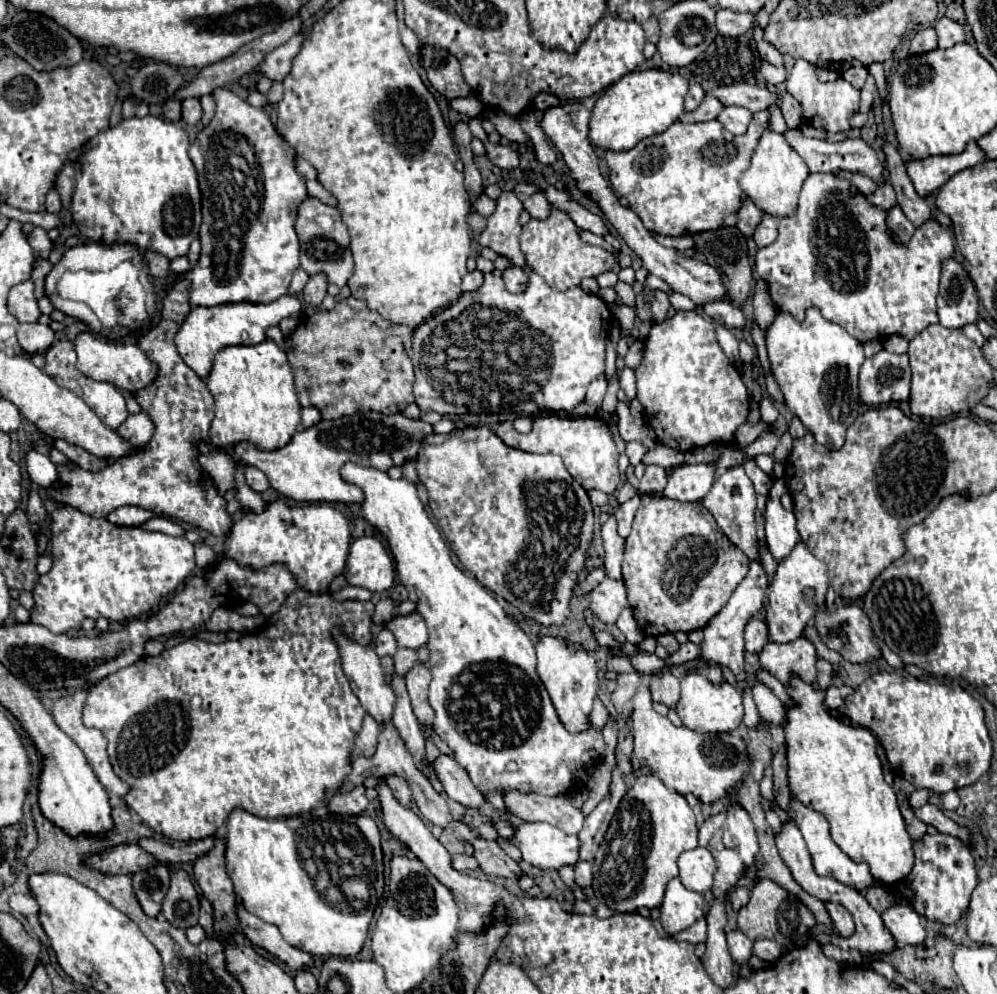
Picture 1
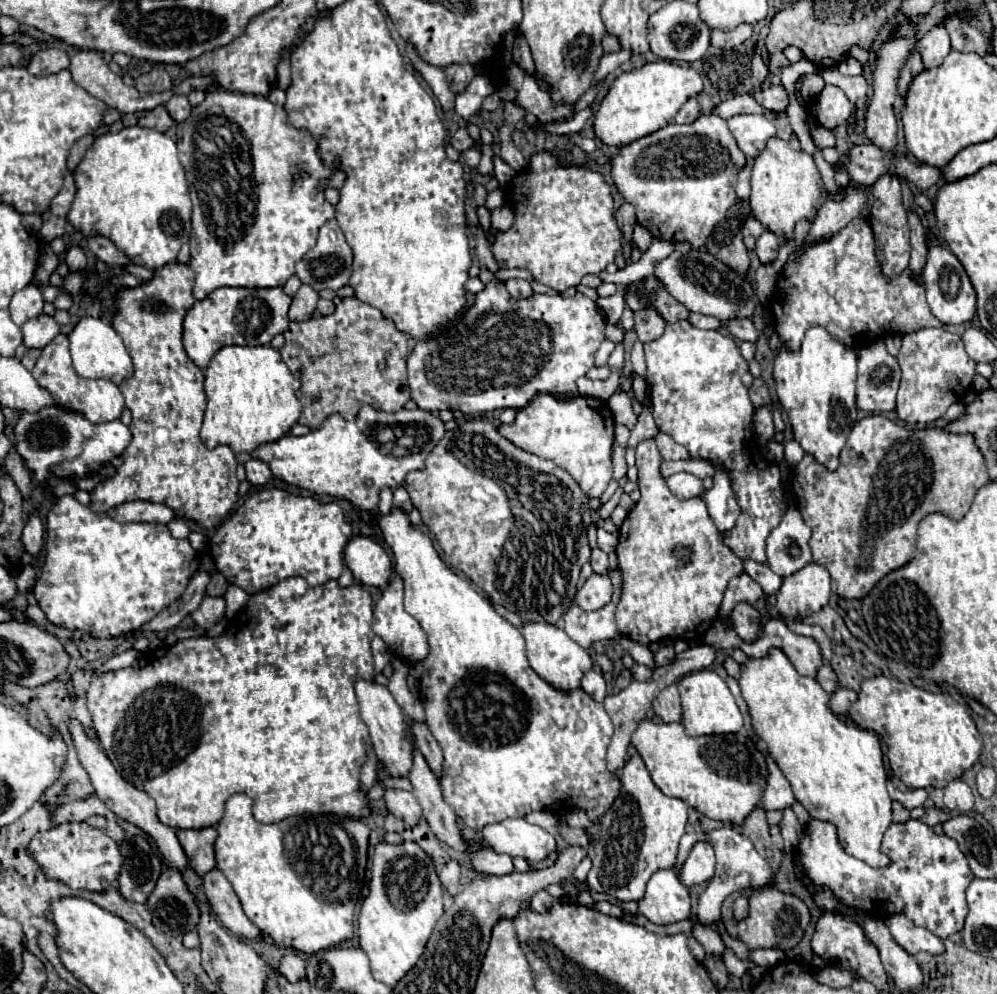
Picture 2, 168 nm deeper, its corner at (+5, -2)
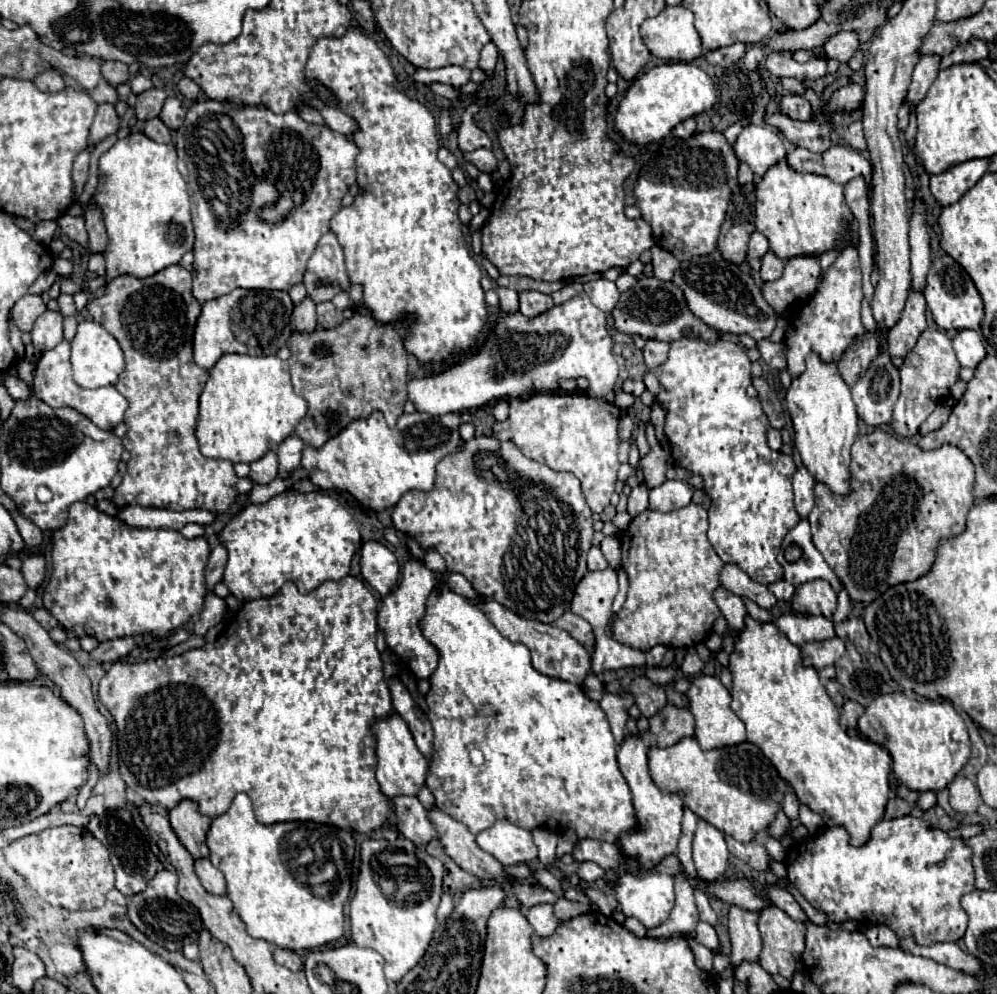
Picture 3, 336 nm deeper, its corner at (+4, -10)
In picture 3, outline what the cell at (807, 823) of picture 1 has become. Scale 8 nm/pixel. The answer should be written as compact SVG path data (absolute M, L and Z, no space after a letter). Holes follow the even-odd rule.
M905 815L905 817L897 817L897 819L889 819L889 821L879 821L873 831L871 831L871 837L865 845L861 847L855 847L851 845L851 839L849 839L849 833L845 831L845 827L829 827L827 831L823 831L821 835L815 835L813 839L809 841L803 841L803 843L795 843L789 851L787 851L787 857L785 857L785 865L787 865L787 873L789 873L789 881L793 883L793 887L821 913L827 915L829 921L847 921L847 919L853 919L853 921L879 921L881 919L885 921L885 925L899 937L899 939L905 939L905 937L913 937L917 943L921 945L929 945L929 943L945 943L945 941L959 941L967 929L967 913L963 911L959 899L973 891L975 889L975 871L973 871L973 865L971 865L971 851L969 851L969 845L963 841L963 839L953 839L949 837L945 831L941 829L933 829L929 827L923 819L917 819L917 817L911 817L911 815Z

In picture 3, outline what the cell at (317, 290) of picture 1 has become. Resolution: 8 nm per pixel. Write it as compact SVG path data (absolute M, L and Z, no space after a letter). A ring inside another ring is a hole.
M309 297L303 303L295 305L293 315L291 315L291 323L293 323L295 331L301 331L301 333L313 333L315 331L315 325L317 325L315 303Z

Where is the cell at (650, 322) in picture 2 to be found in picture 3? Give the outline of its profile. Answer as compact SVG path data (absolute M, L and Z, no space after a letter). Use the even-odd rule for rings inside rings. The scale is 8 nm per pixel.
M649 339L647 345L645 345L645 349L643 349L647 369L659 367L661 363L665 363L665 359L667 359L667 351L669 351L669 345L667 345L667 343L663 343L663 341L655 341L655 339Z

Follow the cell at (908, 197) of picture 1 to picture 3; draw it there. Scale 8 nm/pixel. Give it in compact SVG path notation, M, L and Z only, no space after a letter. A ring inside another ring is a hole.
M911 291L899 323L889 331L887 343L891 357L905 357L917 343L921 331L925 331L925 299L921 293Z

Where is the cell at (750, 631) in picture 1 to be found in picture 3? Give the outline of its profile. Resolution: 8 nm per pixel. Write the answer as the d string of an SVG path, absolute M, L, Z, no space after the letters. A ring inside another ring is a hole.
M717 587L717 591L713 591L713 599L721 609L723 617L727 619L729 627L735 631L741 631L745 627L745 615L747 615L747 609L741 597L733 595L731 591L725 591L725 587Z

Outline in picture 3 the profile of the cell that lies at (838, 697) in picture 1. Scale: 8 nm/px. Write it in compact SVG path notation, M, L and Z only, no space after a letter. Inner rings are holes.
M845 701L843 709L841 709L841 727L843 729L855 729L857 727L857 719L863 715L863 707L855 701Z

